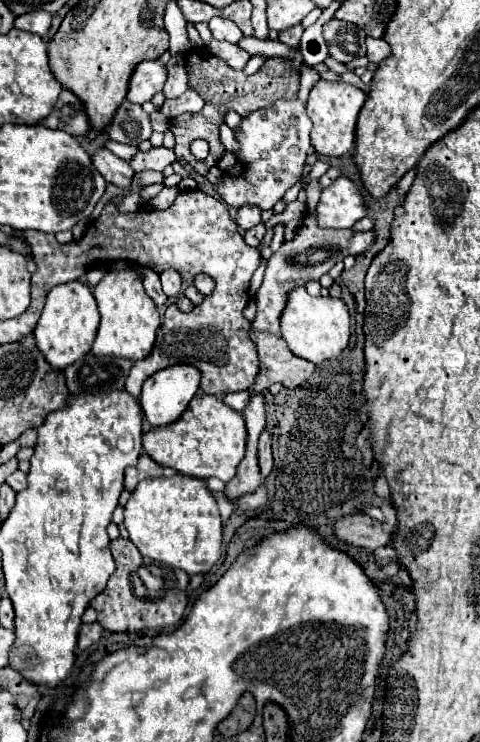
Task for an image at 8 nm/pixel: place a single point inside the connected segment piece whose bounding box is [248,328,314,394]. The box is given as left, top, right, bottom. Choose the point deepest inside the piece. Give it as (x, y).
(277, 364)

